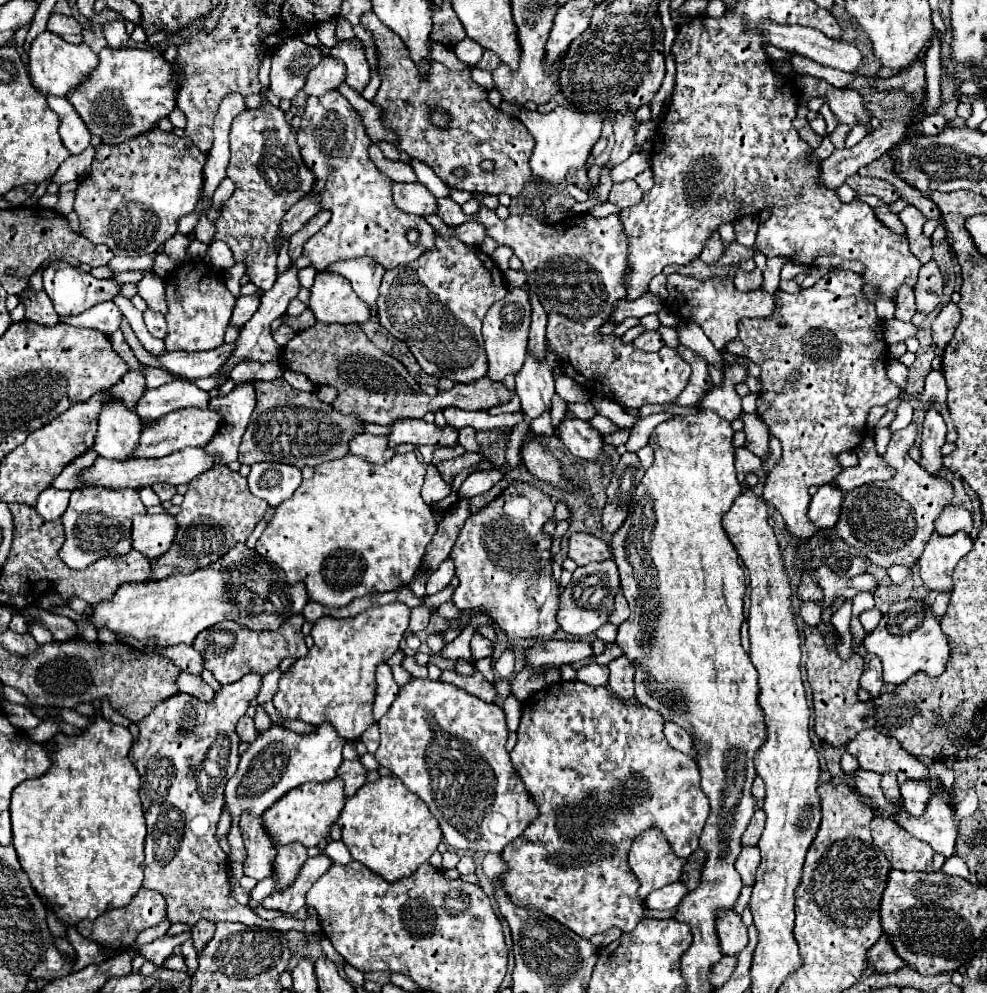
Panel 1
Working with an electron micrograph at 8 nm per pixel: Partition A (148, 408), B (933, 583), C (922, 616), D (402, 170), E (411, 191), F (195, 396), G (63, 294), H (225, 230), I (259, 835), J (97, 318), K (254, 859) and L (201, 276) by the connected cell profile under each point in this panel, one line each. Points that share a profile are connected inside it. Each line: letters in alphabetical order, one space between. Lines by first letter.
A F
B
C
D
E
G
H
I K
J
L

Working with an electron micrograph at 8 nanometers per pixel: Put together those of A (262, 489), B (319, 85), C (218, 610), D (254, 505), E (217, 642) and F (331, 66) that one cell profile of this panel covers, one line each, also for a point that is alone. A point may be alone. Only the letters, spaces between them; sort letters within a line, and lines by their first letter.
A
B F
C
D
E

